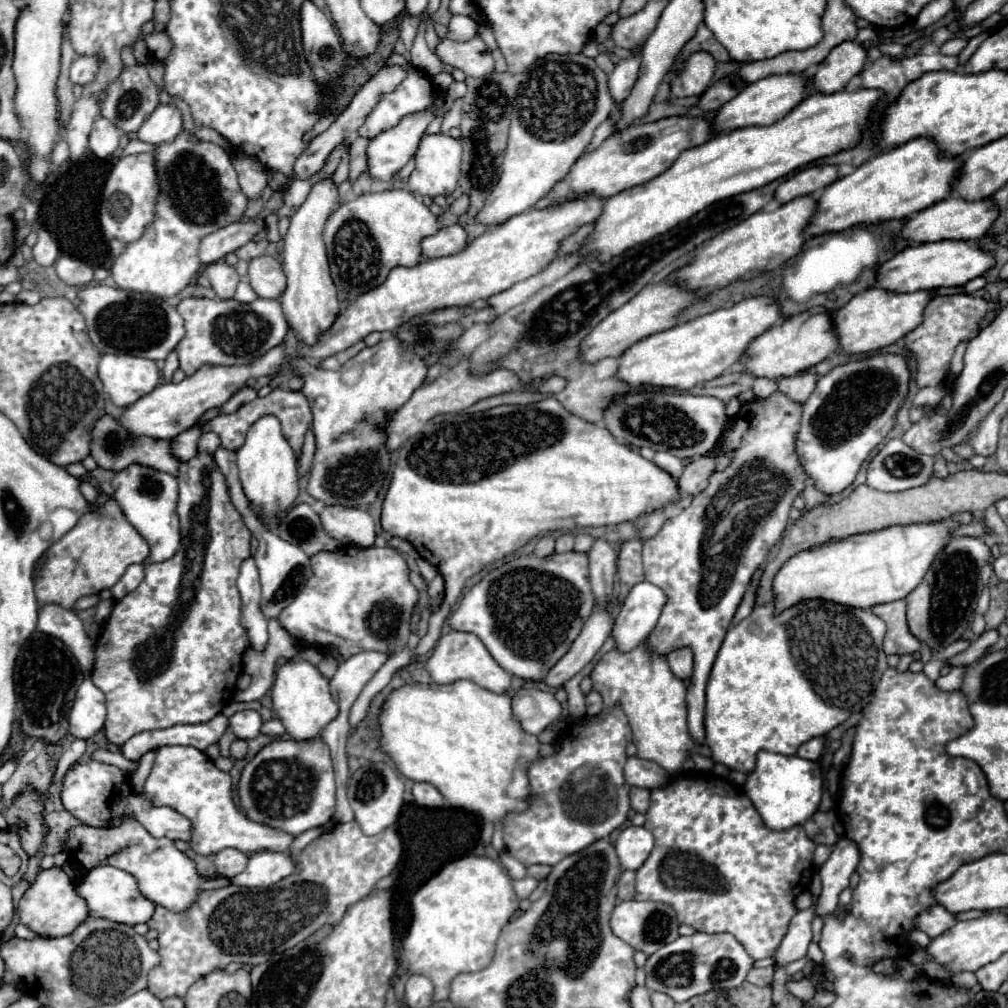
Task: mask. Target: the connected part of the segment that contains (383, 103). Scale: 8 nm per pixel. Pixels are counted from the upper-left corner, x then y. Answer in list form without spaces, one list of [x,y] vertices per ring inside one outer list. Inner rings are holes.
[[[393,51],[391,57],[385,61],[385,65],[389,65],[389,67],[391,67],[391,65],[405,67],[405,69],[407,69],[407,77],[405,77],[391,93],[383,93],[383,95],[381,95],[379,103],[371,109],[371,113],[369,113],[367,119],[365,119],[365,123],[357,129],[357,133],[359,133],[361,137],[369,137],[369,139],[371,139],[371,137],[379,135],[379,131],[387,131],[387,129],[395,127],[403,117],[431,109],[433,101],[439,97],[439,89],[437,89],[435,83],[429,79],[429,75],[423,73],[423,71],[419,71],[419,69],[415,69],[415,67],[411,67],[409,59],[405,59],[403,55],[399,55],[399,53]]]

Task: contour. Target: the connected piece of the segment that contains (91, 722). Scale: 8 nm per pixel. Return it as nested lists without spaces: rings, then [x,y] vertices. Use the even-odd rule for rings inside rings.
[[[89,677],[83,679],[75,693],[73,709],[69,713],[69,733],[77,739],[91,739],[105,723],[105,695]]]

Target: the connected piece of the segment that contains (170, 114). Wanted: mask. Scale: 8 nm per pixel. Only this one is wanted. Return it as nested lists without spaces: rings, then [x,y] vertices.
[[[159,103],[159,107],[151,113],[151,117],[137,131],[137,137],[145,143],[165,143],[175,139],[181,131],[181,111],[175,105]]]

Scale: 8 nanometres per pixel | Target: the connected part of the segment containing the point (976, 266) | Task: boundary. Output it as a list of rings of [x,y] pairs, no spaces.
[[[943,239],[935,243],[921,243],[911,245],[903,251],[899,251],[893,259],[883,263],[877,269],[877,285],[887,291],[897,293],[911,293],[911,291],[923,291],[923,289],[939,289],[939,287],[955,287],[965,285],[967,281],[981,277],[987,269],[995,265],[995,257],[991,251],[981,249],[973,241],[963,239]]]

